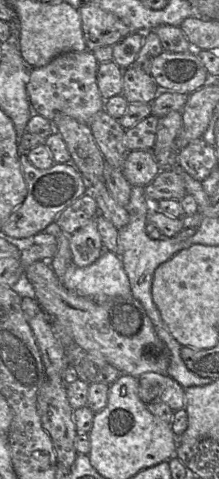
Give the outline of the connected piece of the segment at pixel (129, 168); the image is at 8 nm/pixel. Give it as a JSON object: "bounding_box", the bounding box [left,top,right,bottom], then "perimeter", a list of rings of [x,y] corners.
{"bounding_box":[122,150,160,186],"perimeter":[[[132,150],[126,156],[122,172],[131,186],[146,186],[160,172],[160,166],[151,151]]]}

